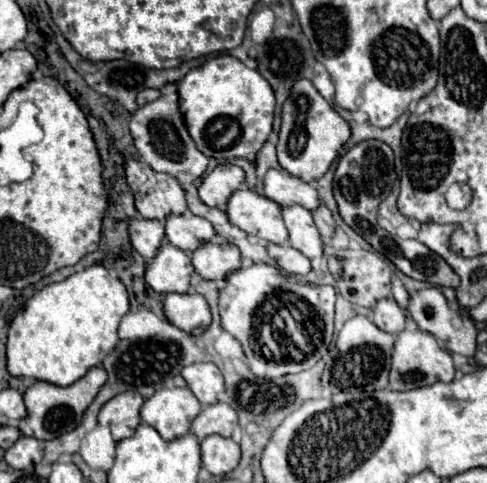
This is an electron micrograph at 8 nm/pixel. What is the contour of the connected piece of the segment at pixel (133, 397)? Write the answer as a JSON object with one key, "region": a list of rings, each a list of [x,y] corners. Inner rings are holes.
{"region":[[[122,392],[120,396],[114,396],[112,400],[108,400],[100,412],[98,412],[98,424],[110,428],[112,438],[124,440],[128,436],[134,434],[136,426],[140,424],[140,408],[144,404],[144,398],[134,392]]]}

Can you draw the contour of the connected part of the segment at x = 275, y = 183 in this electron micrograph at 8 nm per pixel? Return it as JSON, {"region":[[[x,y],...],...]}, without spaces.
{"region":[[[268,170],[264,176],[264,196],[274,200],[280,206],[300,204],[308,210],[314,210],[320,204],[316,188],[306,184],[304,180],[288,174],[286,170]]]}

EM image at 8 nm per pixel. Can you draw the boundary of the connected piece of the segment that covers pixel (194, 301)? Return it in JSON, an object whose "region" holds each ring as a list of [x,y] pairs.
{"region":[[[166,294],[164,314],[176,328],[188,334],[202,334],[210,326],[210,308],[200,294]]]}

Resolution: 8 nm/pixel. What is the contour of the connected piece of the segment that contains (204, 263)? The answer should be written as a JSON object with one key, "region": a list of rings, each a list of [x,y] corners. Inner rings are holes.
{"region":[[[208,242],[192,254],[192,266],[204,280],[224,280],[230,272],[240,268],[240,250],[234,244]]]}

